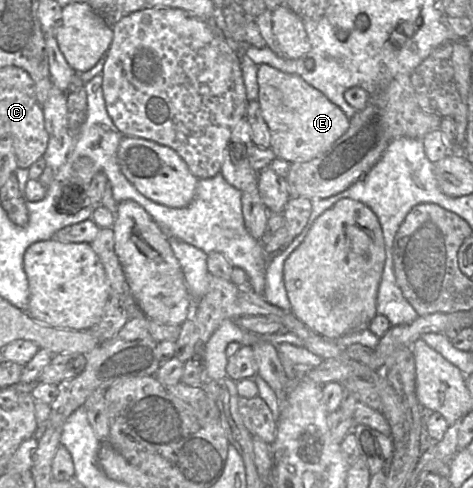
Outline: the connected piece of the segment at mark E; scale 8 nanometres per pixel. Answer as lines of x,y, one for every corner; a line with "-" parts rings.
263,63
257,67
257,81
258,102
270,131
270,148
276,157
289,163
310,161
348,130
350,119
345,113
299,75

